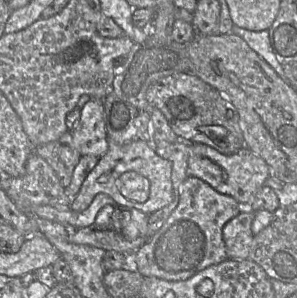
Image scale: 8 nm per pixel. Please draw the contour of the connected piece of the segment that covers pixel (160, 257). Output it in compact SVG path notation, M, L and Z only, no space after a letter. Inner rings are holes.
M188 176L180 187L180 200L164 225L128 258L125 268L137 270L143 277L155 277L167 281L185 281L200 271L228 259L223 240L224 226L243 211L243 206L233 197L221 194L199 178Z

